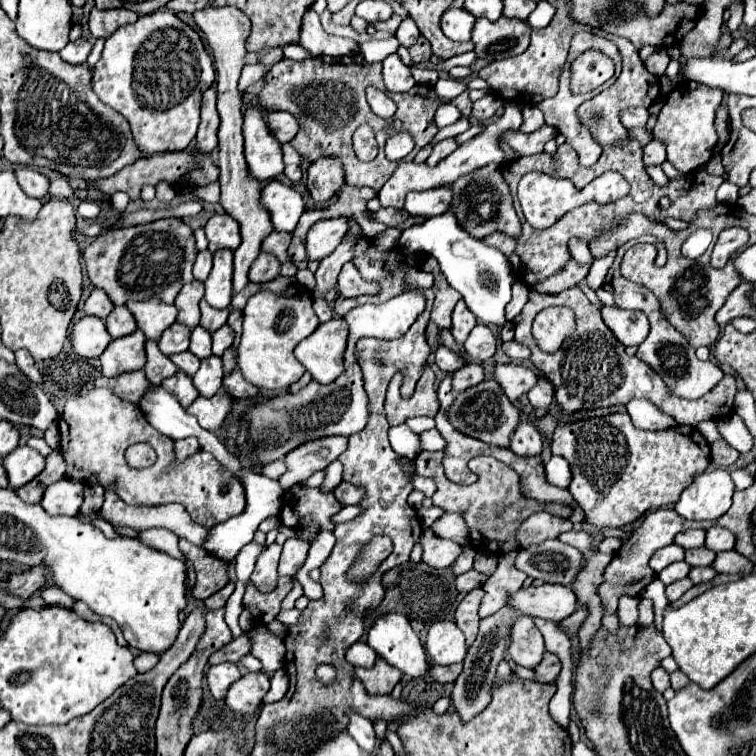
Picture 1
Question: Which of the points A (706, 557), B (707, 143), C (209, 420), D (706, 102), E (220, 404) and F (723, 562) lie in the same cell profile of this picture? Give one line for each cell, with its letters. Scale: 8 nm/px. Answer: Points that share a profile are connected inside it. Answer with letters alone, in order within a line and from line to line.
A
B D
C E
F

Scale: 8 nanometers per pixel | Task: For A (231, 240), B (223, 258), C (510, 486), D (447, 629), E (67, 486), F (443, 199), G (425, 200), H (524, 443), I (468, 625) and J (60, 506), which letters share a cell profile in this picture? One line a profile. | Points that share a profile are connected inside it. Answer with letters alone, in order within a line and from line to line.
A
B
C
D
E J
F G
H
I

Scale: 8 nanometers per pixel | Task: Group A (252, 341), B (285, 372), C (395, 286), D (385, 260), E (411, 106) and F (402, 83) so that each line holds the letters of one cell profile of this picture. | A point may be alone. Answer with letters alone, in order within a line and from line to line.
A B
C D
E
F

